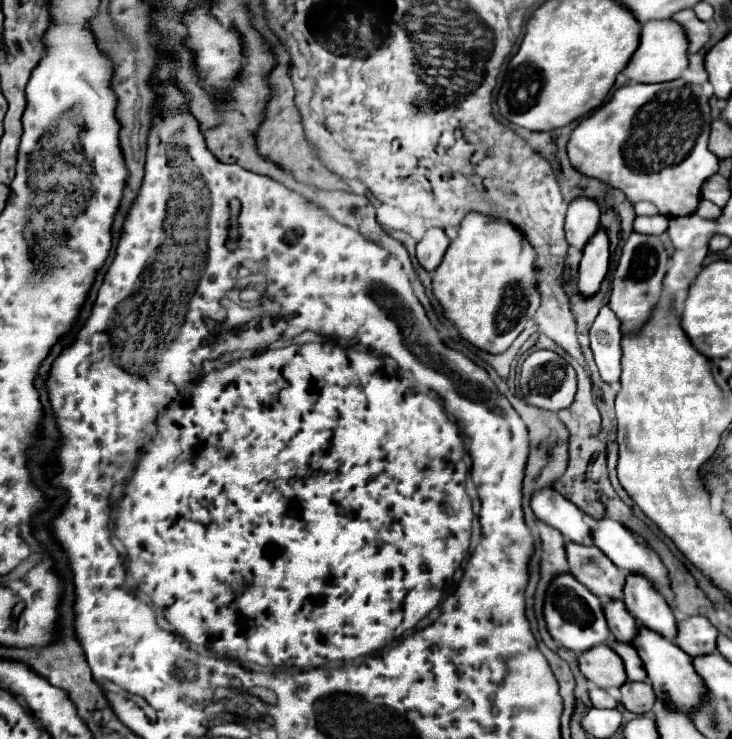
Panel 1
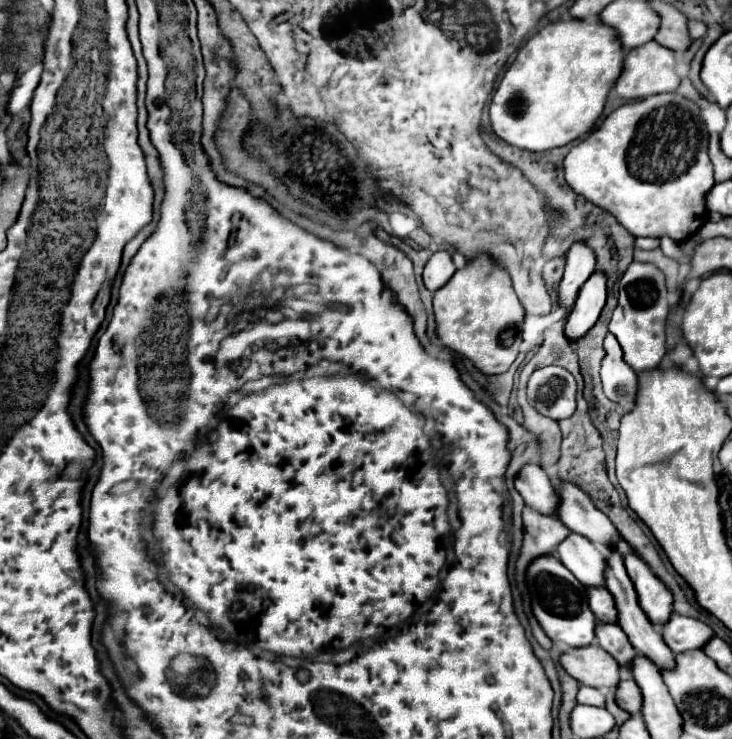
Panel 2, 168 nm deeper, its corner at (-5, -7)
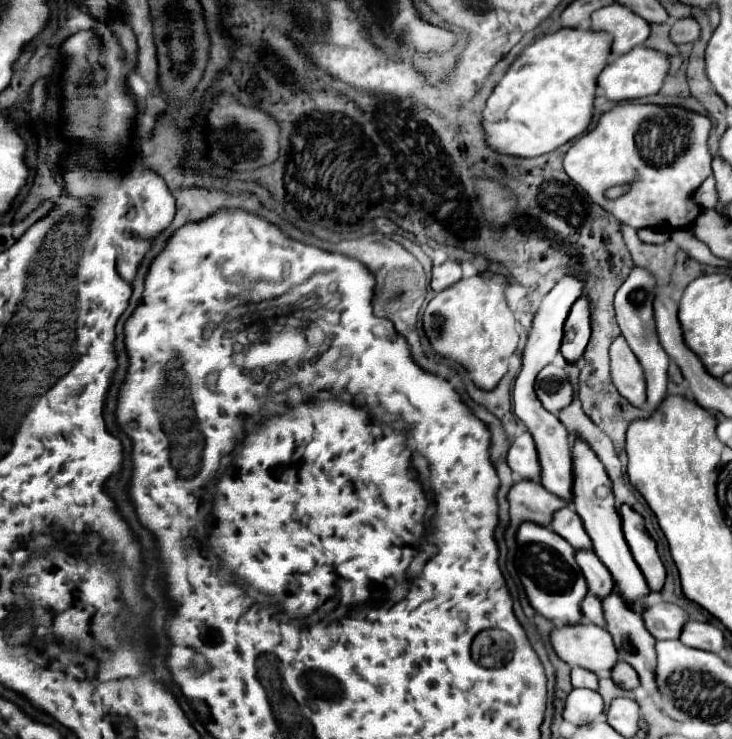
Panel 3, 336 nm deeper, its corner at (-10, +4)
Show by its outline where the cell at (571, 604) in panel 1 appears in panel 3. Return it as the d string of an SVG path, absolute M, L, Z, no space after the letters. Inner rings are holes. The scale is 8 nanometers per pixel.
M522 522L516 532L516 568L520 582L526 590L530 606L542 614L544 618L552 620L554 626L566 626L576 624L582 620L580 602L582 596L586 596L588 588L584 582L582 572L578 572L578 564L574 560L574 548L566 540L562 540L554 530L548 526L540 526L534 522Z

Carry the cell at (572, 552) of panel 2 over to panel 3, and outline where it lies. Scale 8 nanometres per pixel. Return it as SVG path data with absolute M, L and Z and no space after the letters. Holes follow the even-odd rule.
M564 506L558 512L554 512L552 530L560 534L566 542L570 542L574 548L592 548L592 542L584 530L584 524L572 506Z

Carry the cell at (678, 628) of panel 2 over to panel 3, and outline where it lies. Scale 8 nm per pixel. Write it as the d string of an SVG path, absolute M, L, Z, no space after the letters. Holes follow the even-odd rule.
M660 602L654 606L646 606L642 610L642 620L646 622L646 630L656 640L670 640L680 636L682 626L688 622L688 614L676 604Z

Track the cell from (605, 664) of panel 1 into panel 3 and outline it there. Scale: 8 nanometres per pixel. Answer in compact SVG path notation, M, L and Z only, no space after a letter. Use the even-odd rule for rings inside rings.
M590 622L560 626L550 632L550 644L558 658L570 666L580 666L590 672L610 670L618 662L618 652L610 634Z

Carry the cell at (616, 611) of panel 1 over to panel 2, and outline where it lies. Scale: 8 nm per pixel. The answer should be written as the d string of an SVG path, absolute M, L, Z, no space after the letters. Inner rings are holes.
M591 587L589 589L589 607L601 623L617 623L615 599L605 587Z

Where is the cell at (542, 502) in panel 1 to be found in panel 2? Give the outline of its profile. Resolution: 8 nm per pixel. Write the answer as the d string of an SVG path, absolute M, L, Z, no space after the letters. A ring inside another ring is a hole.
M529 463L519 471L515 479L515 487L525 499L527 507L533 507L535 511L541 511L543 515L557 513L555 511L555 503L559 503L557 489L553 487L549 477L537 463Z

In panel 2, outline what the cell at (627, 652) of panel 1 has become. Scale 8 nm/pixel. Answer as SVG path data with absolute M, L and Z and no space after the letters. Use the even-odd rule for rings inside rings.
M597 625L597 643L607 651L611 653L617 663L621 665L621 669L625 673L629 673L629 669L625 667L625 663L629 663L629 659L633 659L633 655L637 655L637 651L633 651L633 645L629 643L627 635L621 631L619 625Z

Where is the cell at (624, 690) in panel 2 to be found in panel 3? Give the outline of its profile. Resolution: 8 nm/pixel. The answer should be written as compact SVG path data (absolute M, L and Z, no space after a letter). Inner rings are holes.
M618 662L614 668L612 668L612 680L620 686L620 688L626 688L626 690L634 690L640 680L638 680L638 674L634 672L634 668L630 668L630 664L626 662Z

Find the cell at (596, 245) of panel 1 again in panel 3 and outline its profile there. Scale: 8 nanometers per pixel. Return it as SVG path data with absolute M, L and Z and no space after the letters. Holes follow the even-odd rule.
M582 296L574 302L572 312L564 324L564 340L560 352L568 364L576 364L590 340L590 306Z

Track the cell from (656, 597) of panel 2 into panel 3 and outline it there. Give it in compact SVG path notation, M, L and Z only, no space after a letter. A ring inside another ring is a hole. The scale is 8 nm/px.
M624 504L618 508L618 514L622 520L622 532L624 532L626 544L632 552L634 562L638 564L640 572L644 574L648 588L652 592L660 592L664 586L664 580L666 580L666 572L664 572L662 560L658 558L656 542L648 534L642 516L638 512L634 512L634 508Z

